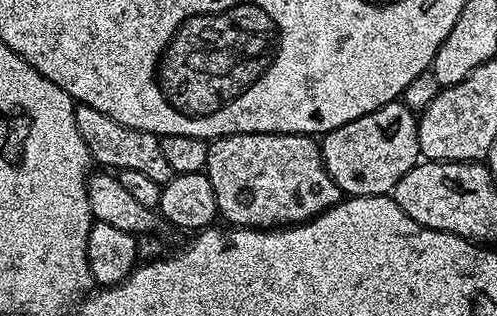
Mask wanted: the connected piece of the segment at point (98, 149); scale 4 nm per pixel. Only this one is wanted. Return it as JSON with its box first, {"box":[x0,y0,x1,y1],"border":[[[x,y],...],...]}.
{"box":[75,104,174,186],"border":[[[75,104],[76,129],[80,131],[80,139],[88,147],[91,158],[98,161],[99,166],[110,171],[127,169],[128,171],[141,171],[148,175],[148,179],[156,179],[158,185],[164,186],[174,177],[172,166],[164,155],[164,147],[157,135],[148,131],[136,131],[136,127],[124,127],[124,123],[116,123],[116,119],[108,119],[96,107]]]}

